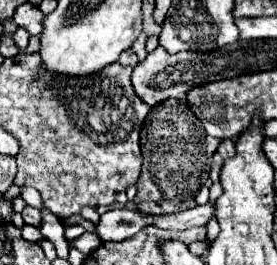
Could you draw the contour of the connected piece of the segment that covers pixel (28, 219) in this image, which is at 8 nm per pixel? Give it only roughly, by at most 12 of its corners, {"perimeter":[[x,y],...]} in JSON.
{"perimeter":[[25,207],[21,213],[27,225],[41,227],[43,217],[35,207]]}

